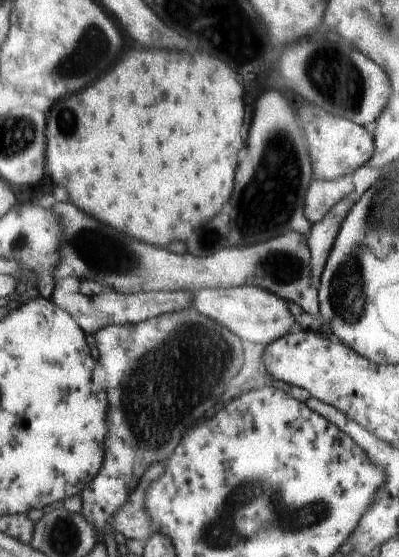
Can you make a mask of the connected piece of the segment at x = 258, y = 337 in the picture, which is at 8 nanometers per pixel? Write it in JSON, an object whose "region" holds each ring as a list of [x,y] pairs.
{"region":[[[256,286],[200,290],[193,293],[193,303],[202,315],[221,323],[247,343],[262,343],[267,346],[286,335],[294,325],[294,317],[288,311],[286,301]]]}

